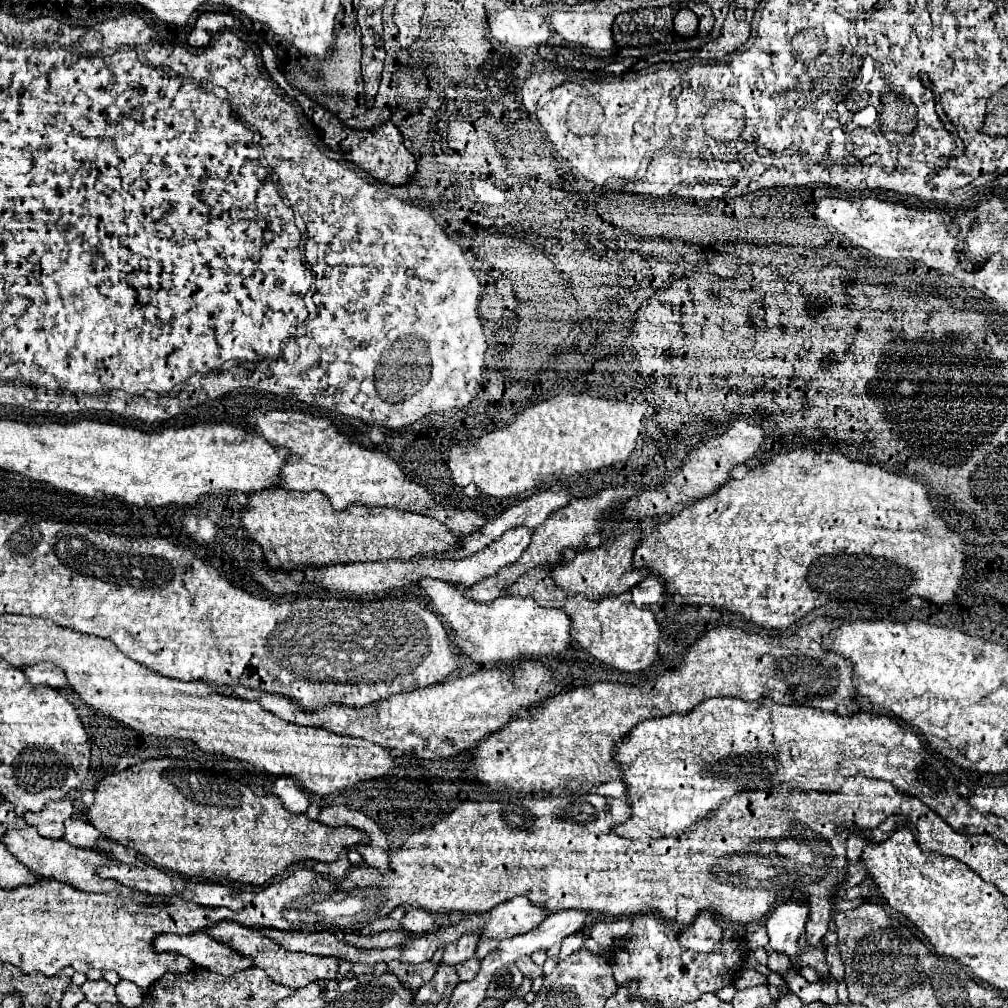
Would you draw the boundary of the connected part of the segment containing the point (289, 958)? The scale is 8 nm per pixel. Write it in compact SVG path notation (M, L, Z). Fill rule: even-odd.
M217 922L217 926L213 926L213 930L205 930L211 938L217 938L217 942L221 940L221 944L227 944L229 948L237 950L241 956L249 958L253 962L253 966L263 968L269 978L273 978L273 982L281 984L281 986L289 986L289 988L303 988L309 982L317 982L317 980L329 980L329 978L337 978L337 966L339 960L335 958L323 958L323 956L311 956L311 954L301 954L301 952L289 952L281 946L277 946L273 940L257 934L255 930L249 930L237 922Z

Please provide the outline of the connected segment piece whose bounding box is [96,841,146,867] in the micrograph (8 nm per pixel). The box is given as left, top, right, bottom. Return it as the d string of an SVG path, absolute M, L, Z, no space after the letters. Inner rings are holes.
M105 841L99 842L96 845L99 850L103 850L104 852L107 852L108 854L111 854L113 858L126 863L131 864L133 866L142 867L146 863L143 860L139 860L133 855L129 855L127 848L120 844L111 844L107 843Z

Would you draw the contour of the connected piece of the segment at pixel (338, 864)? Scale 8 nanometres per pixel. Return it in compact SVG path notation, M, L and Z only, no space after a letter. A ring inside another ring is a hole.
M345 854L345 858L339 858L339 860L335 860L335 862L331 862L331 864L323 864L323 862L307 862L313 870L317 870L317 872L321 872L321 874L345 874L349 868L351 868L351 862L347 860L347 854Z

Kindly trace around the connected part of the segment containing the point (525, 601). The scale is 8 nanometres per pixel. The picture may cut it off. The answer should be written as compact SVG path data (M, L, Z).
M437 584L447 588L435 588L429 596L451 630L451 642L457 652L471 658L475 664L485 662L517 664L523 660L537 660L543 656L559 656L567 652L571 644L571 618L563 610L547 610L535 604L529 596L501 596L491 604L479 604L463 598L455 586Z

